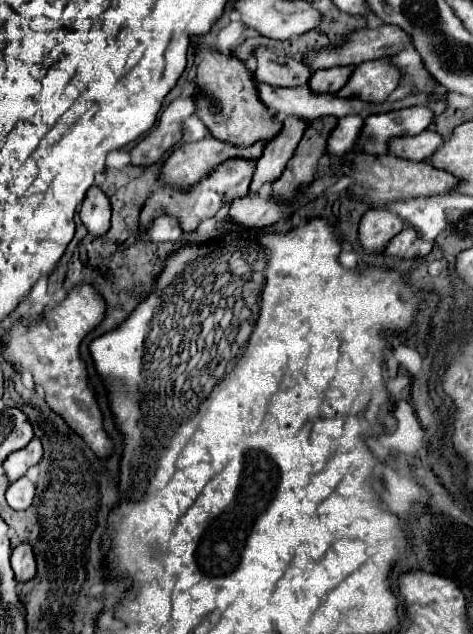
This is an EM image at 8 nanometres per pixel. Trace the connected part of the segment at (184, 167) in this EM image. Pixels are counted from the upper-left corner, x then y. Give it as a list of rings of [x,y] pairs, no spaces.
[[[205,137],[197,143],[185,143],[181,147],[177,147],[173,151],[173,155],[165,161],[163,165],[163,181],[167,185],[173,185],[173,187],[191,187],[195,185],[197,181],[201,181],[209,171],[213,171],[219,163],[223,163],[225,159],[231,159],[231,157],[245,157],[245,159],[259,159],[261,151],[265,149],[265,141],[261,143],[253,143],[249,147],[237,147],[233,143],[225,143],[221,139],[215,139],[215,137]]]

